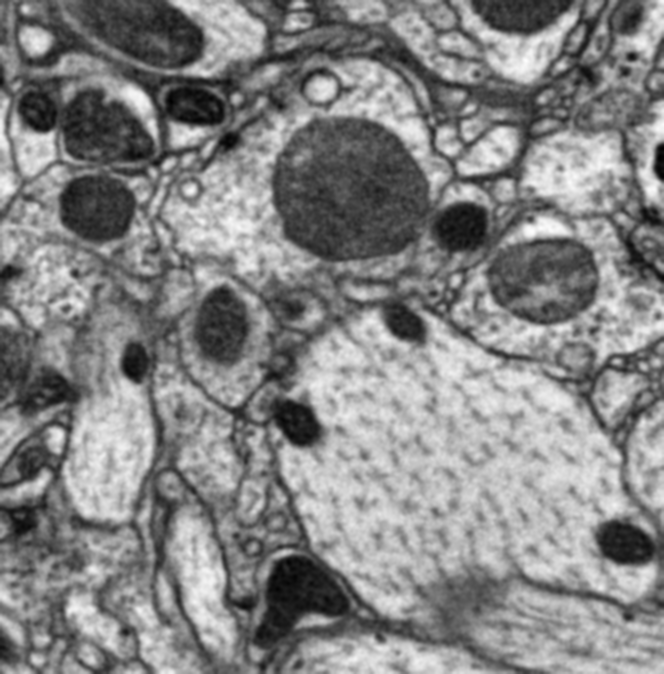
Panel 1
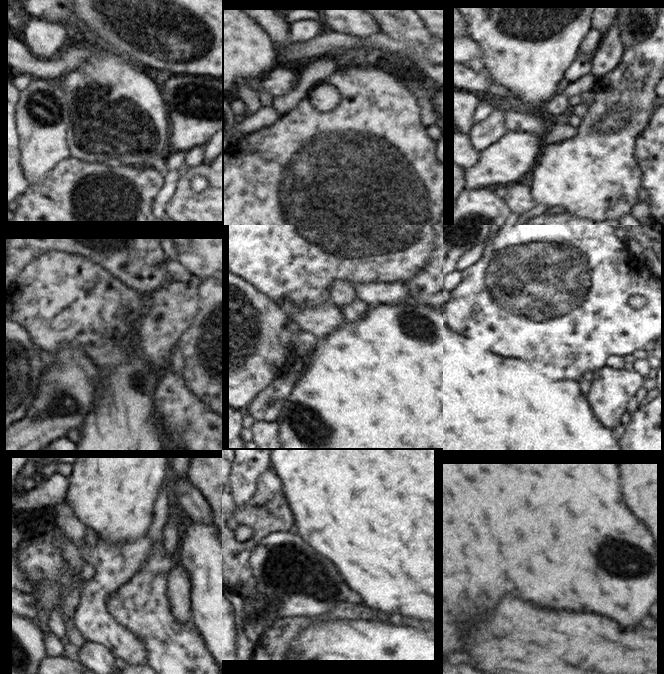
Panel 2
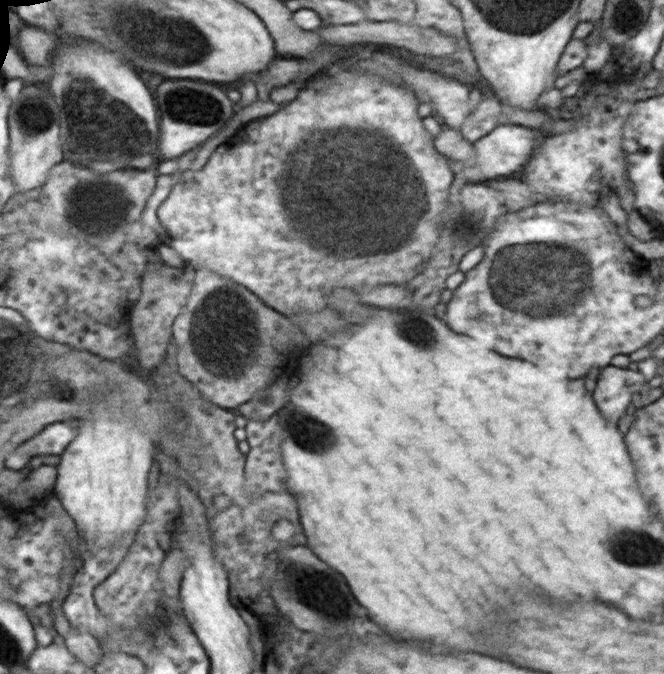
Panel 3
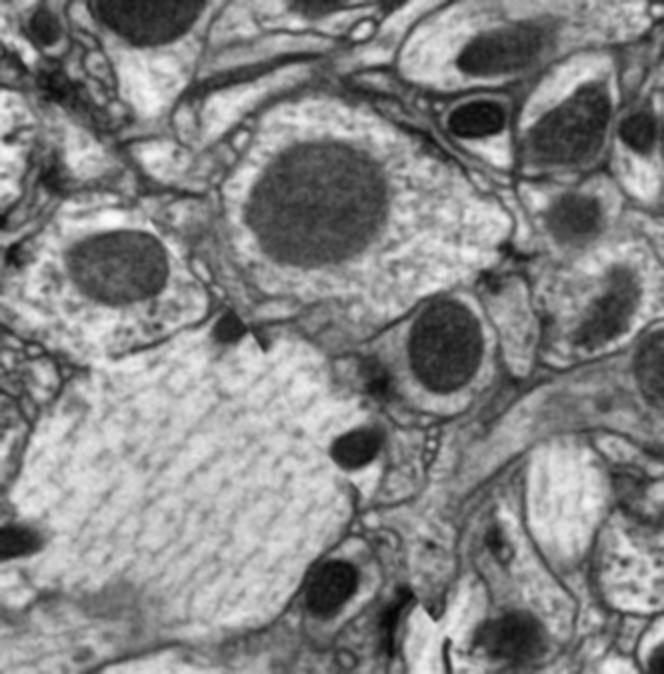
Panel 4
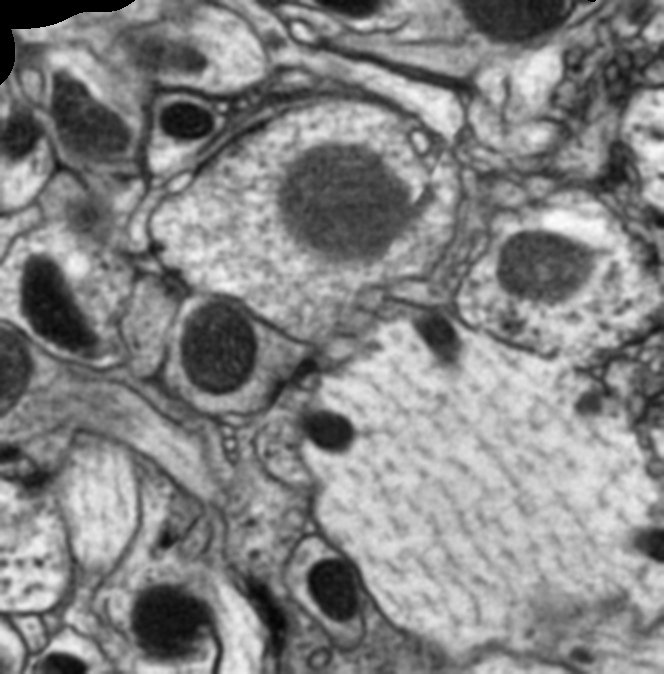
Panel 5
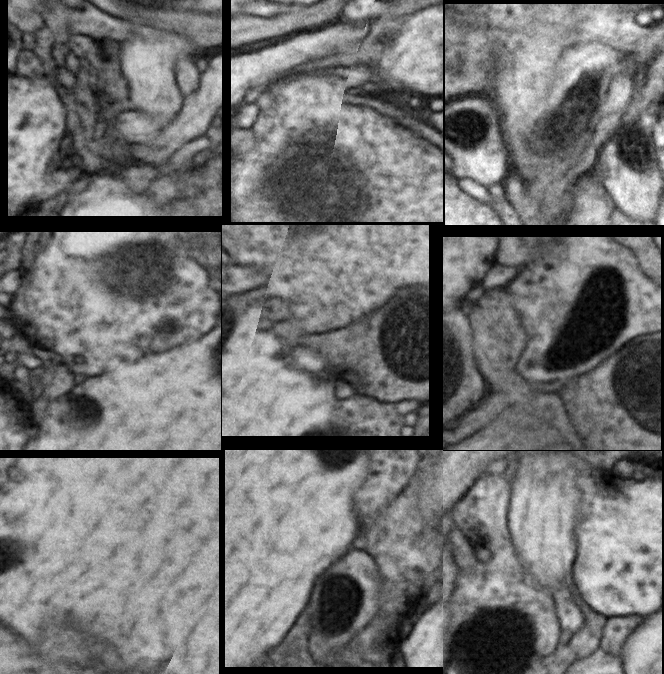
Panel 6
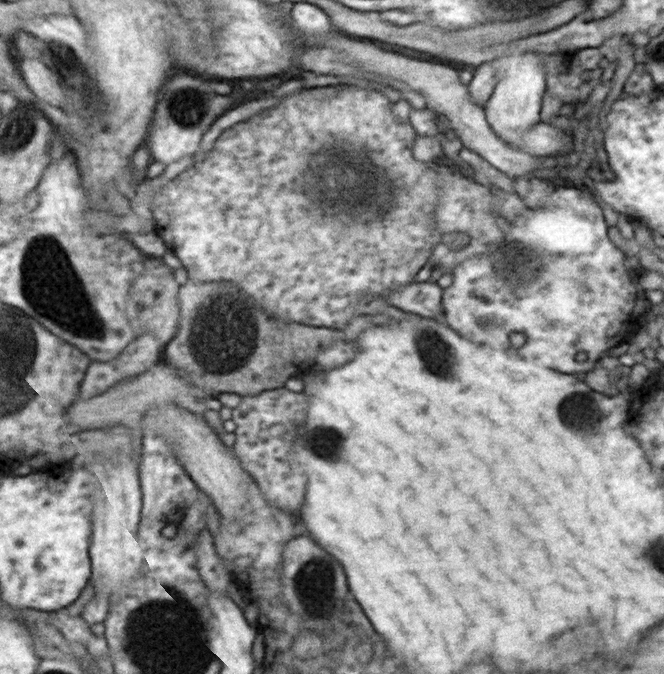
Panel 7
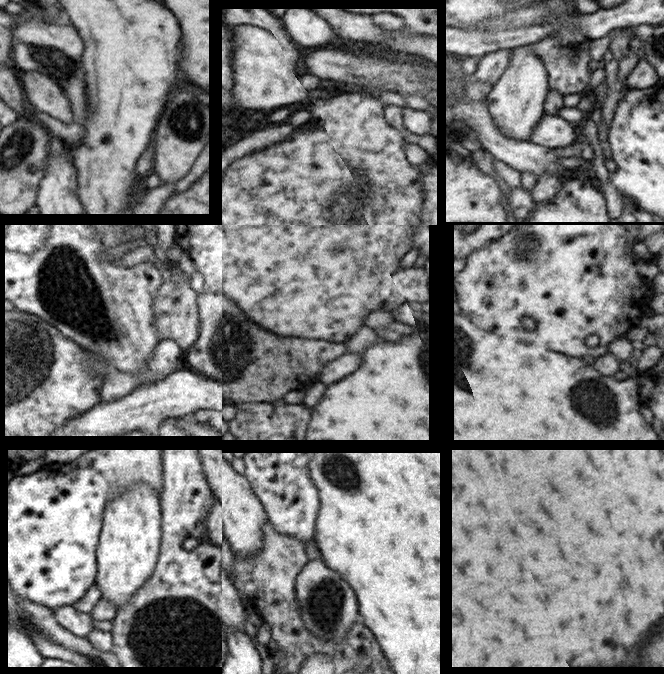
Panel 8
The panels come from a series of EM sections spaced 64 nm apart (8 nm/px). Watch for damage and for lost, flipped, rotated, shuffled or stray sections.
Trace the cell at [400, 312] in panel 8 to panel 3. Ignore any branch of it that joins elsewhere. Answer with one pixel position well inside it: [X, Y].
[384, 297]

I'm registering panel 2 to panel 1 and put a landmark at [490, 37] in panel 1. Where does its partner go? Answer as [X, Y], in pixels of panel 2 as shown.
[501, 44]

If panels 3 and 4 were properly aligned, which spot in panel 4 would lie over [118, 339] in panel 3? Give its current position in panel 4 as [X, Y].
[553, 350]

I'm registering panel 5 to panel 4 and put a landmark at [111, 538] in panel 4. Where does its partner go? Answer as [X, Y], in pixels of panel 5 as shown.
[553, 538]

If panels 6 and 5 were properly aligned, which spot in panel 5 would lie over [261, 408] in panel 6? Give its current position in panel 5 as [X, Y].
[392, 398]

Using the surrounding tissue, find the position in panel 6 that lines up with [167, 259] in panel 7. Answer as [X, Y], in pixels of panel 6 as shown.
[481, 291]

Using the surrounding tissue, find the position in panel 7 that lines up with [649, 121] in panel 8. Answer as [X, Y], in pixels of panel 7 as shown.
[646, 130]

